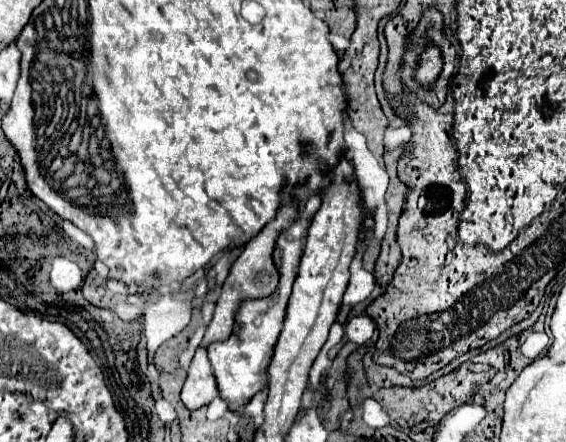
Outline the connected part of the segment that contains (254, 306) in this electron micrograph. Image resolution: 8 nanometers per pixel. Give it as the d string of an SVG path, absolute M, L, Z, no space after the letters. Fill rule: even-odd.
M278 289L274 293L270 293L268 297L244 299L236 309L232 335L224 341L216 341L216 343L208 345L206 351L208 351L208 359L212 363L216 381L218 381L218 391L220 391L222 399L228 403L228 409L232 413L238 413L242 407L246 407L250 403L250 399L256 393L268 389L266 369L270 365L274 345L282 331L284 315L286 315L286 295L278 293ZM258 375L262 375L264 379L260 381Z

